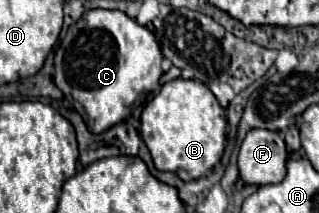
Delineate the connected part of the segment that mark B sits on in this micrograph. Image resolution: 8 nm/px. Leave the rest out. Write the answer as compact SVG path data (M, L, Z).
M173 79L147 102L141 113L141 139L159 171L177 173L183 181L203 177L221 159L227 119L211 89L197 79Z

